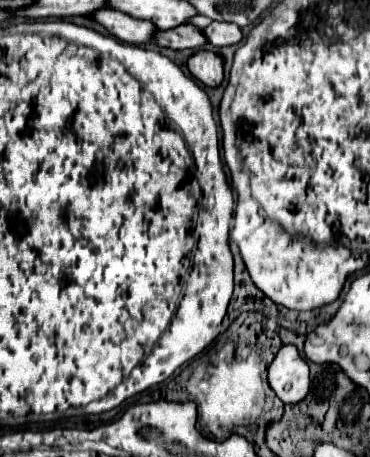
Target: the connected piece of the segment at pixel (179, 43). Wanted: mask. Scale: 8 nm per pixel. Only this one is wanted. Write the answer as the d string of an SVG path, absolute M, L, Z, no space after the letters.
M186 24L186 26L180 26L180 28L172 28L168 32L158 30L154 42L158 46L166 46L166 48L172 48L172 50L186 50L186 48L200 48L208 40L206 40L206 36L200 28Z

